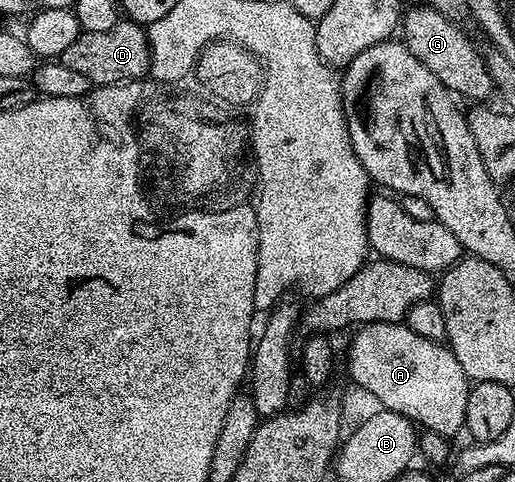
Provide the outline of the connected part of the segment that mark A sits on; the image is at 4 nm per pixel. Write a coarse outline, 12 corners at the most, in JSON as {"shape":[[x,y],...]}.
{"shape":[[406,323],[361,326],[355,386],[431,433],[463,430],[471,386]]}

